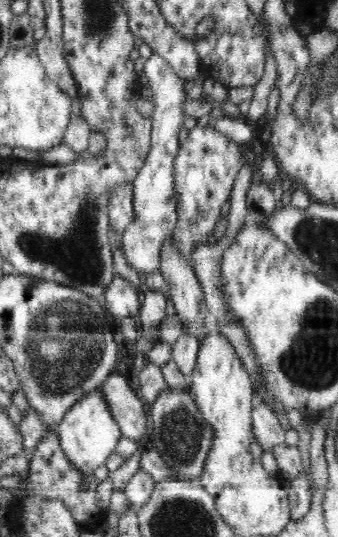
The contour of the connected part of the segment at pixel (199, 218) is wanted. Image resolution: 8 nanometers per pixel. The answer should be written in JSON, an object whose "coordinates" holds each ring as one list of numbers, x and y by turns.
{"coordinates":[[196,124,190,129,184,142,179,142,175,159,175,193,178,223,172,238,176,240,180,252,191,261,193,247,208,241,210,233,220,222,220,208,230,199,235,179,245,165,242,146,228,139,210,125]]}

